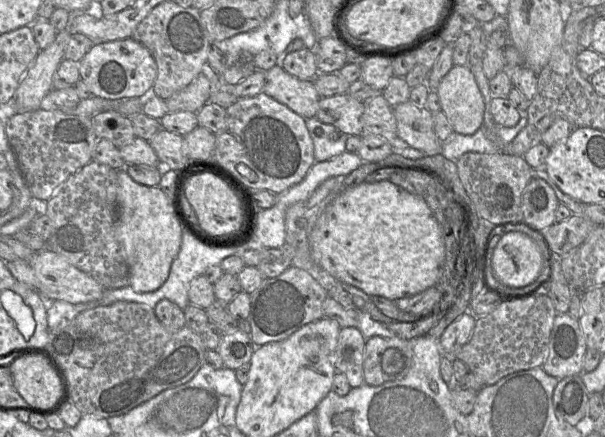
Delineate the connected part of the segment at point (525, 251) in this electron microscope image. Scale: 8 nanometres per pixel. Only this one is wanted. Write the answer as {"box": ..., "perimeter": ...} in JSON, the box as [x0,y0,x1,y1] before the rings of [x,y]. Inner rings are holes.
{"box":[493,231,542,288],"perimeter":[[[520,231],[506,233],[493,248],[493,274],[503,285],[522,288],[539,277],[542,253],[537,243],[527,234]]]}

